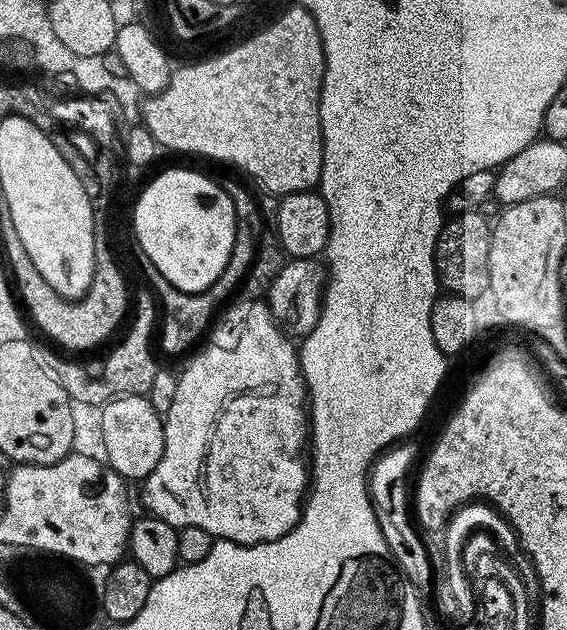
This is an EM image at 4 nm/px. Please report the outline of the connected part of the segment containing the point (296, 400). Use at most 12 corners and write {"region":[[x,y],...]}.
{"region":[[268,303],[216,317],[148,515],[257,545],[301,520],[311,421]]}

